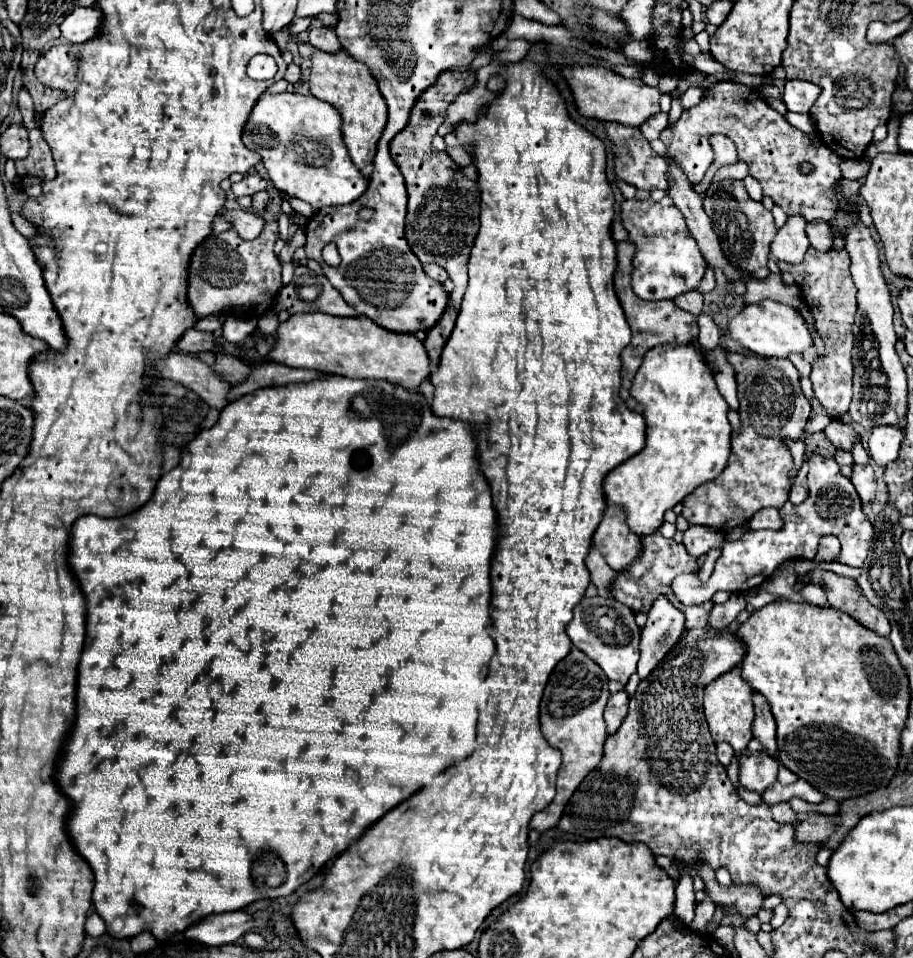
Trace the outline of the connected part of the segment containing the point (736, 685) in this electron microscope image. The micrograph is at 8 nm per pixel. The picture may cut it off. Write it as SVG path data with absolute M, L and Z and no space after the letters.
M739 667L727 671L725 675L717 677L713 683L705 687L705 699L703 699L703 713L711 731L711 737L715 743L727 741L735 753L743 753L747 749L747 743L753 739L751 725L753 725L753 703L751 703L753 689L743 681Z

